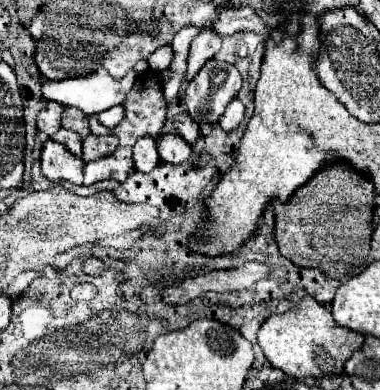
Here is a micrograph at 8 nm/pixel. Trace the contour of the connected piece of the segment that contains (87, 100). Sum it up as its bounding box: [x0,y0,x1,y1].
[42,68,136,116]

